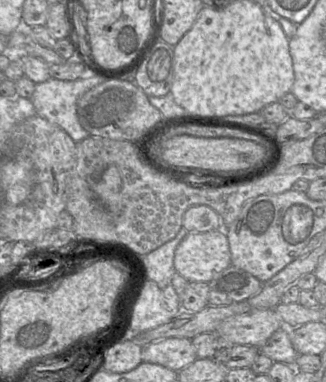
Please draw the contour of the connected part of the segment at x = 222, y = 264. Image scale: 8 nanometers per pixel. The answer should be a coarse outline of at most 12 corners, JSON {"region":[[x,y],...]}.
{"region":[[223,229],[189,232],[174,254],[188,282],[209,283],[230,265]]}

